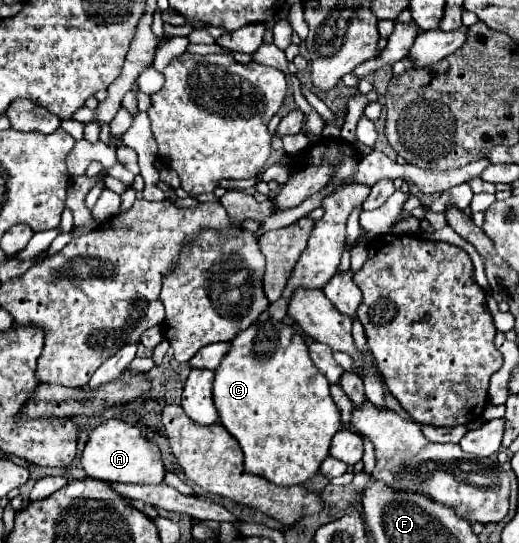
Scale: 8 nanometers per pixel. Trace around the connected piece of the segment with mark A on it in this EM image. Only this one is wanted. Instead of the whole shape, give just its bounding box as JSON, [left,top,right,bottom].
[81,419,165,485]

